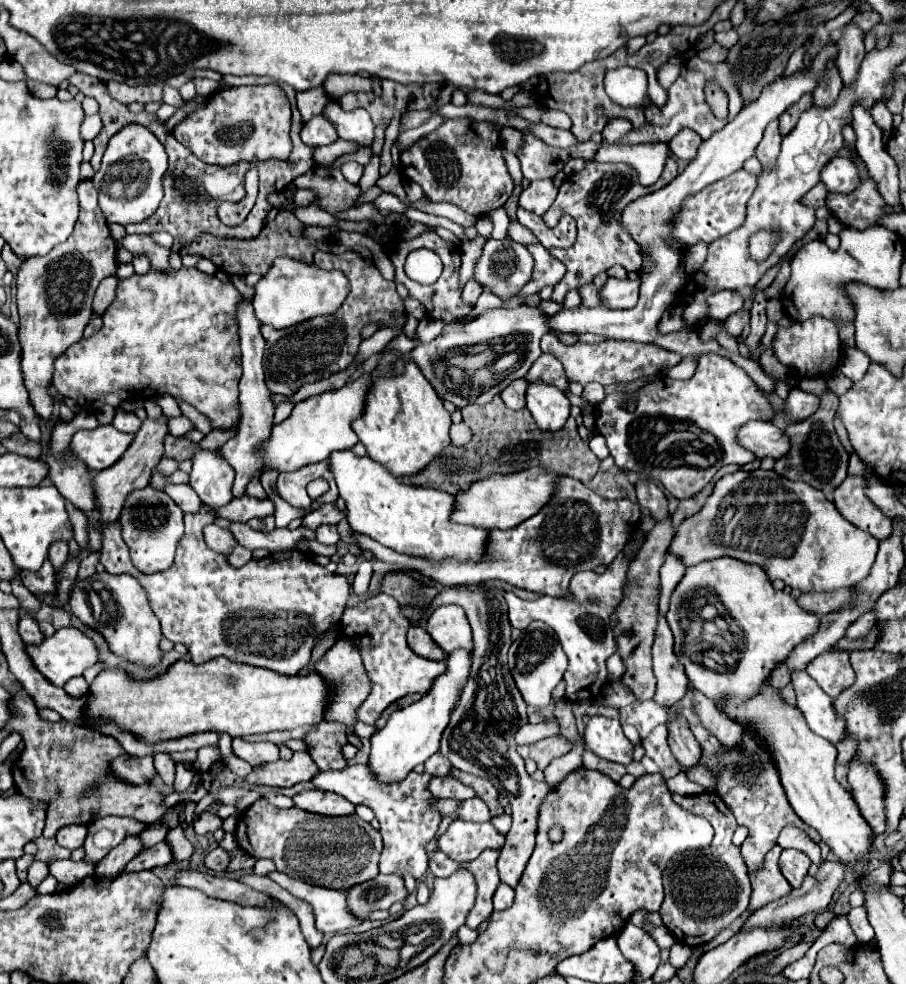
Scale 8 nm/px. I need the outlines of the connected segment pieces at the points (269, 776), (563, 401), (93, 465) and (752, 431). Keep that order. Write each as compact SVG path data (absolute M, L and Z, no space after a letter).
M296 752L288 762L278 760L272 764L260 764L252 768L252 772L246 776L246 782L276 786L276 788L290 788L298 782L312 780L312 776L316 776L318 772L320 770L308 752Z
M534 382L526 390L526 408L542 430L560 430L570 416L570 402L562 390Z
M98 426L96 430L78 430L70 448L90 470L100 472L116 464L132 440L134 434L120 432L114 426Z
M748 422L740 428L738 440L744 448L752 450L758 458L782 458L786 452L790 452L790 438L784 434L784 430L776 428L770 422Z

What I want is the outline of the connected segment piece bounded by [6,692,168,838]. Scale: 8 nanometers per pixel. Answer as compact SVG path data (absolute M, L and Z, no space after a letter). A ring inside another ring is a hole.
M20 692L12 700L14 718L6 726L22 734L25 748L14 762L12 773L15 788L26 798L36 798L48 804L44 836L52 838L58 828L66 824L92 824L104 816L128 816L144 824L154 824L168 808L162 804L164 794L152 784L128 784L112 776L112 760L126 754L112 736L104 736L96 730L78 728L70 722L50 724L38 716L34 700ZM92 790L92 794L84 794Z

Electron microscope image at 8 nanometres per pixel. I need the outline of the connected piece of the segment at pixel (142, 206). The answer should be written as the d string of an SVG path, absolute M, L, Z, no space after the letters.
M128 124L124 130L112 136L102 158L102 168L92 178L94 188L98 188L100 210L104 212L106 220L126 226L150 218L164 196L162 178L166 170L166 150L148 128L140 124Z

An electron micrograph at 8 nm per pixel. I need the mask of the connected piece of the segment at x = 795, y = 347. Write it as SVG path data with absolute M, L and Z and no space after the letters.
M814 316L806 322L794 322L790 328L778 328L778 334L774 338L774 354L776 358L796 370L804 378L826 378L834 372L834 368L840 362L840 338L838 338L838 328L832 320L826 320L822 316Z

